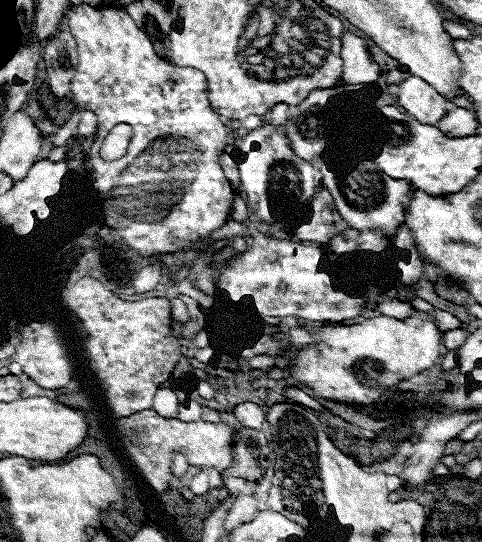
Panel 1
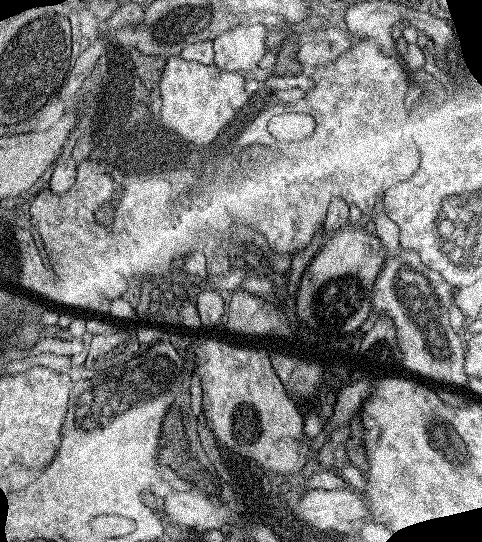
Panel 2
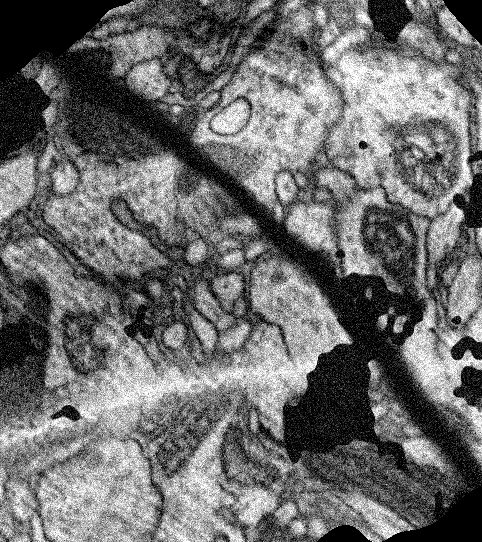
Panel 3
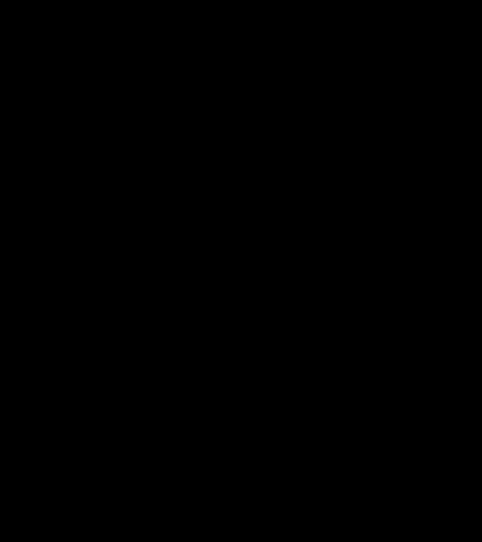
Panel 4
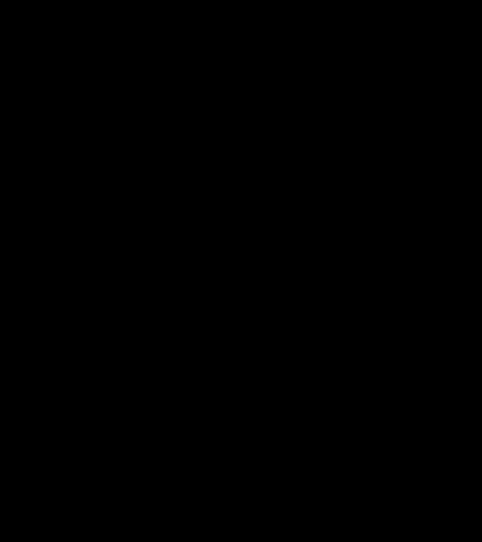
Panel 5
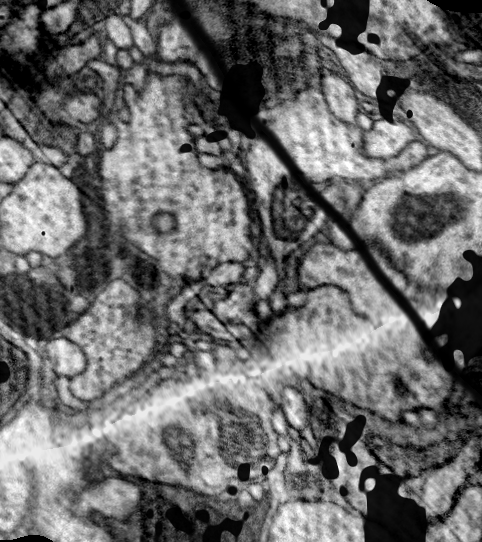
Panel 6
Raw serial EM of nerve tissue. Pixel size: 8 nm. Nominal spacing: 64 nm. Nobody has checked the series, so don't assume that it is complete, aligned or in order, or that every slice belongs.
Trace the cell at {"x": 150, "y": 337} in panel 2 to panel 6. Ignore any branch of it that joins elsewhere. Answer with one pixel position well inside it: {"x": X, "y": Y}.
{"x": 294, "y": 408}

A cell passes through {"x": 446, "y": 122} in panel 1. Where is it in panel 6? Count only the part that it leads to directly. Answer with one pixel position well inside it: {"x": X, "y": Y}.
{"x": 391, "y": 136}

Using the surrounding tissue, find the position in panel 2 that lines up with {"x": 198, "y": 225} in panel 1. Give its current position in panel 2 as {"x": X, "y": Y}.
{"x": 270, "y": 226}

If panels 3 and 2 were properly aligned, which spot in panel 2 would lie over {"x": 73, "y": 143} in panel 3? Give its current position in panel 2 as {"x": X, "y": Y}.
{"x": 80, "y": 146}

